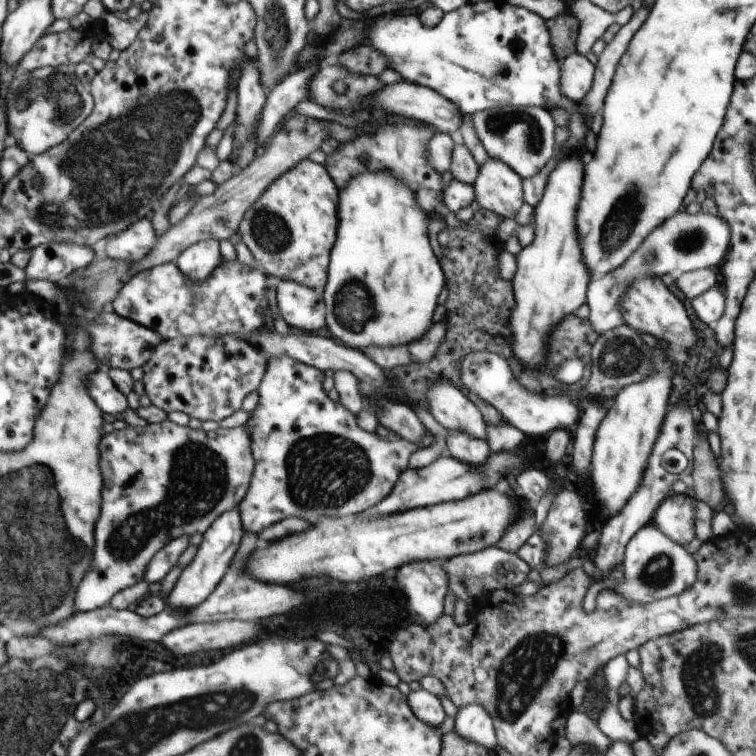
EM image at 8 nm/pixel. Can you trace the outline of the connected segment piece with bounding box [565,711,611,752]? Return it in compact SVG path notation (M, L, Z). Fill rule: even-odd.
M572 712L567 716L566 735L570 745L587 743L594 746L598 751L606 752L611 746L611 740L598 728L597 723L583 712Z

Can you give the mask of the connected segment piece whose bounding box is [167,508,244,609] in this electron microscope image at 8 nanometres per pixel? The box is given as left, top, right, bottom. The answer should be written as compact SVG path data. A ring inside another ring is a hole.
M238 508L228 510L213 524L214 526L210 528L210 534L203 534L202 542L197 547L194 559L186 566L186 570L183 570L180 580L167 598L168 604L182 609L197 607L198 604L205 602L206 598L210 597L212 590L218 586L218 582L226 574L226 570L230 566L230 560L234 558L234 554L240 546L240 538L244 536L242 534L243 526L240 511Z

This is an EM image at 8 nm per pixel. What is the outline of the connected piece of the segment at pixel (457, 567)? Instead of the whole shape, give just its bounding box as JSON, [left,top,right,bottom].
[443,546,532,596]

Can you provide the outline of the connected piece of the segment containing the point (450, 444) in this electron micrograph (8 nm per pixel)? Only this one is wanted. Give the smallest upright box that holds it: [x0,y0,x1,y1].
[447,430,490,467]

